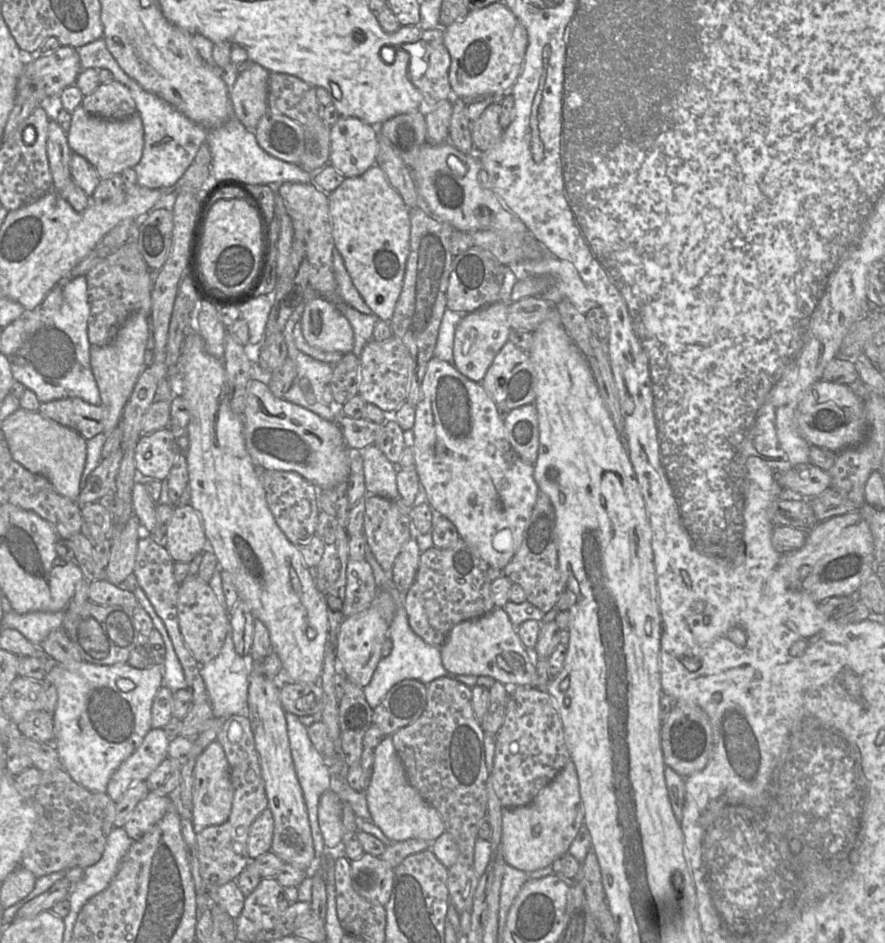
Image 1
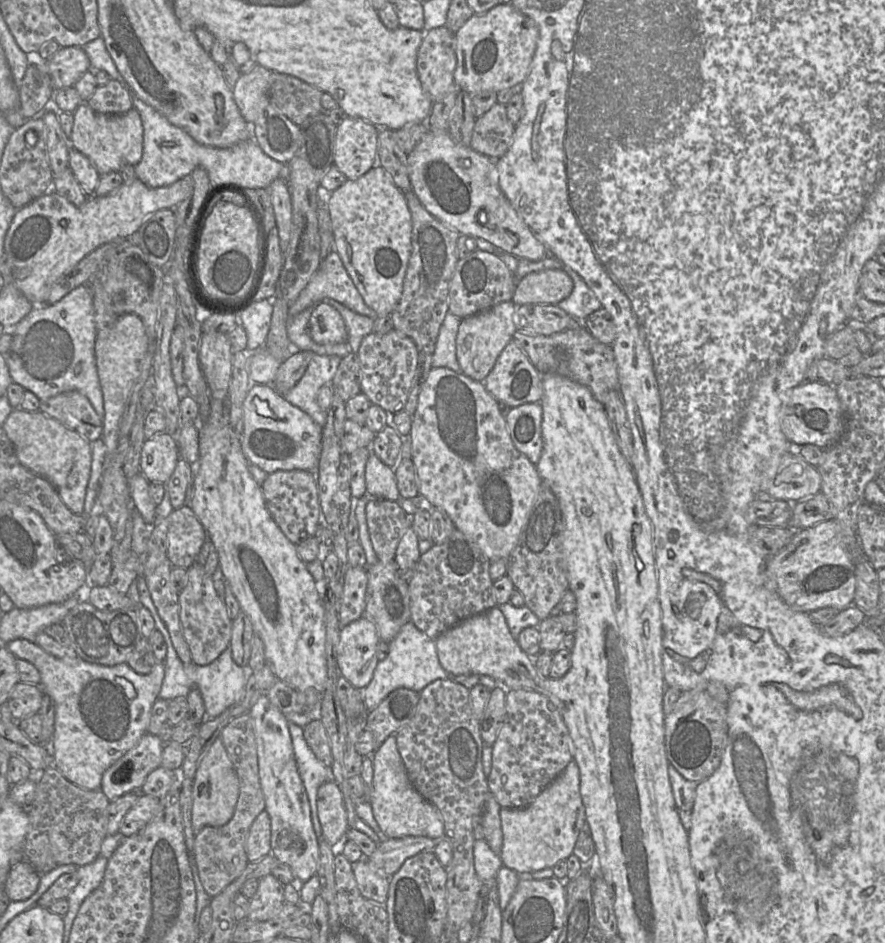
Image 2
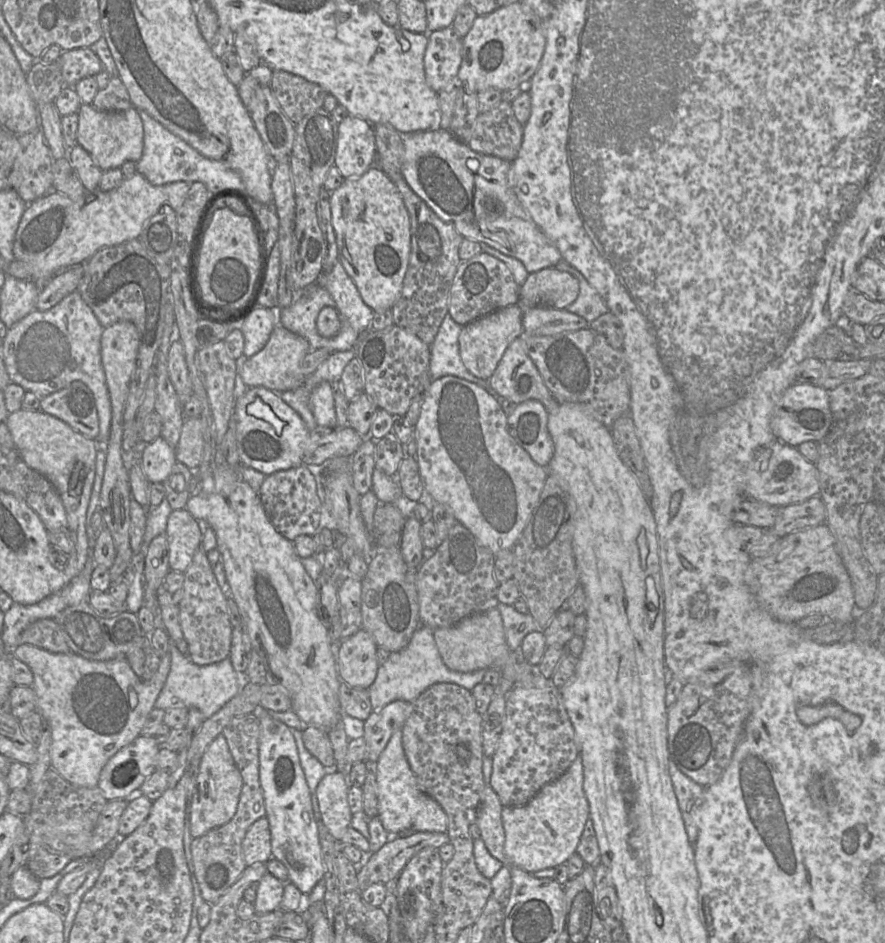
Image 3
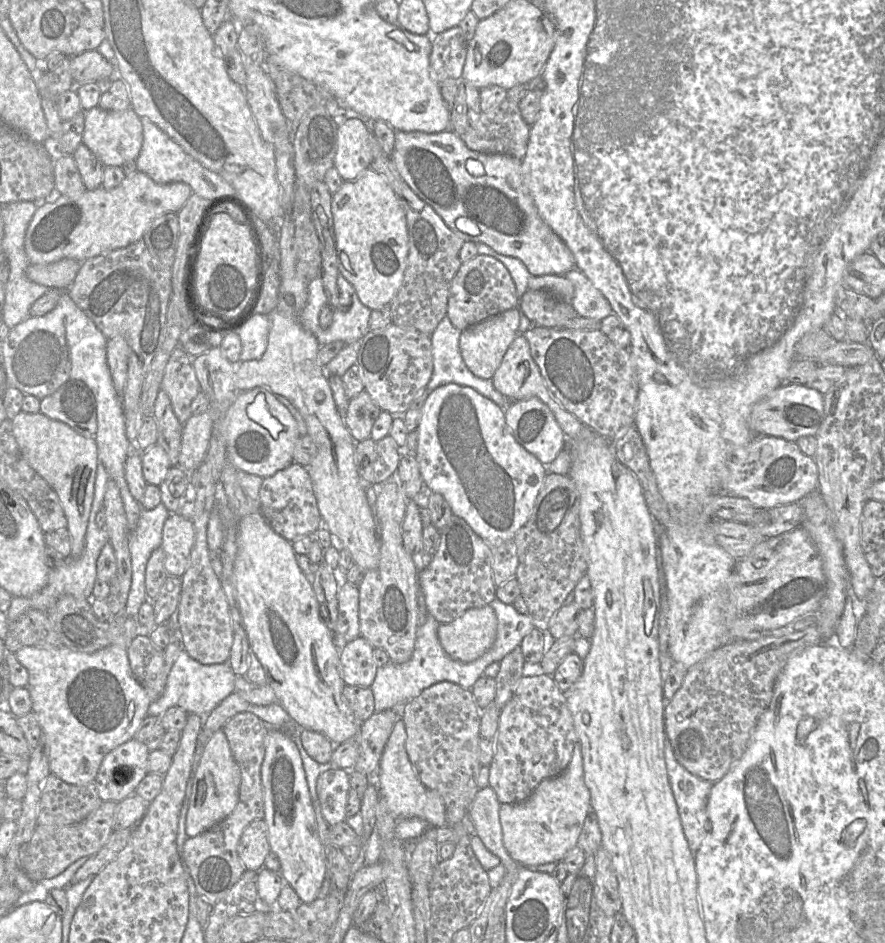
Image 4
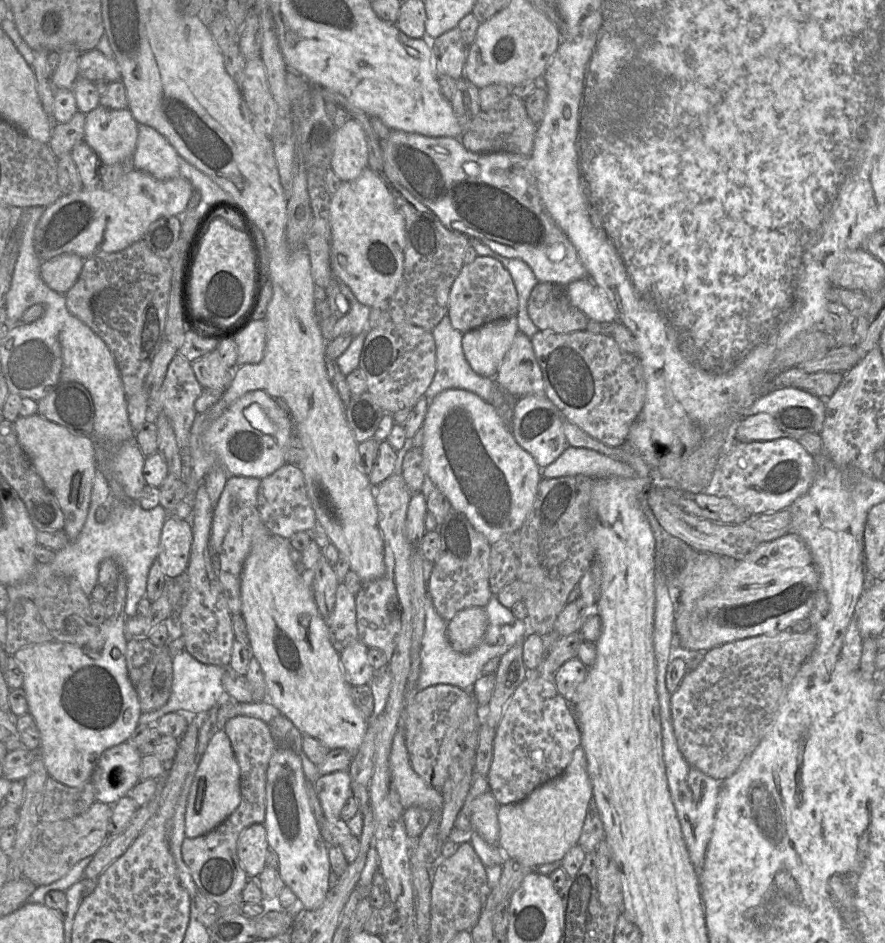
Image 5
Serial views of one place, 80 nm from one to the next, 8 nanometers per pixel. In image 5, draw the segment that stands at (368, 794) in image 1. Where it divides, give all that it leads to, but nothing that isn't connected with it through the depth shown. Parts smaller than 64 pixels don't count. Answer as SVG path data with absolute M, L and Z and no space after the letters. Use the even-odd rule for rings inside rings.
M399 728L394 735L389 765L391 784L405 809L419 806L433 812L441 811L442 794L427 785L412 768L403 728Z

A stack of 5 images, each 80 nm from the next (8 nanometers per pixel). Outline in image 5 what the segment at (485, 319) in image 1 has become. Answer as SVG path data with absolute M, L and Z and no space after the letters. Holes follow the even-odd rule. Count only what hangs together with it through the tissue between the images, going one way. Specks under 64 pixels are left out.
M517 315L463 333L462 349L472 370L480 376L494 378L518 333Z

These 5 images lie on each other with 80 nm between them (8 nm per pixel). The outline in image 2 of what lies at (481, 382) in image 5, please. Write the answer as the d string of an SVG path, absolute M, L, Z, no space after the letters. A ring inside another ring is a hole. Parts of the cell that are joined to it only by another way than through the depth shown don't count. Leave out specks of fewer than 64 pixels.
M449 311L446 313L432 356L432 367L445 367L462 373L456 357L456 337L461 320Z

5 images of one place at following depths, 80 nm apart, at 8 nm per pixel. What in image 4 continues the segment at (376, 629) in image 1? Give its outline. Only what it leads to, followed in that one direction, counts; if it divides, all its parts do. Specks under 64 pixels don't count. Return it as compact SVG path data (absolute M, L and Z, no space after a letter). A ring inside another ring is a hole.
M359 636L339 652L341 677L345 685L369 688L376 676L374 647Z

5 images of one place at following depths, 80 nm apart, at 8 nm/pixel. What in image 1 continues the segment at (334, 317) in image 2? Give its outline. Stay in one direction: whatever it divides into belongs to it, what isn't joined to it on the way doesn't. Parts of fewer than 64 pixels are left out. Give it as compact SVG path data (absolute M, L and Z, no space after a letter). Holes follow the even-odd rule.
M317 296L308 301L300 323L302 334L311 347L343 355L352 352L353 329L329 298Z

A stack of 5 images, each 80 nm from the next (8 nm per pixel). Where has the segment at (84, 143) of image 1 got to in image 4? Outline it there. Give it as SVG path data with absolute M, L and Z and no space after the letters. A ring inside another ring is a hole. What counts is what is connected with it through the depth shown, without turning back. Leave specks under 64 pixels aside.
M98 106L84 110L84 144L105 167L121 167L127 161L135 160L142 145L142 125L140 117L132 108L123 111L107 111Z

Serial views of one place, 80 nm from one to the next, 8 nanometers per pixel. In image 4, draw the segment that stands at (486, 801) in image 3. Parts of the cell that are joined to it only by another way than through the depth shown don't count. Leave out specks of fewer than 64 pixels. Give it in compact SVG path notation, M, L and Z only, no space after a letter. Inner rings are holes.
M487 786L479 789L475 795L469 807L469 816L484 846L500 859L502 865L506 865L507 871L519 871L523 866L515 862L504 847L499 817L500 806L496 793Z

